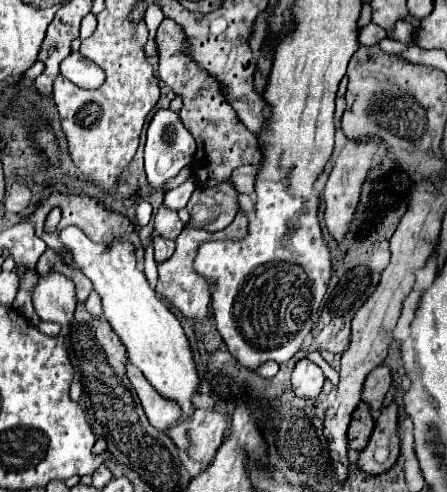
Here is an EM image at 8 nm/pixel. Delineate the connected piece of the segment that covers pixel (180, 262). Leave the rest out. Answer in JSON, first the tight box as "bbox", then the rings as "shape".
{"bbox":[157,213,249,321],"shape":[[[237,213],[237,217],[233,219],[233,223],[229,227],[225,227],[223,231],[217,231],[217,233],[209,233],[209,231],[203,231],[203,229],[195,229],[191,225],[187,225],[179,237],[177,237],[177,249],[175,249],[175,255],[171,259],[167,259],[165,263],[157,263],[157,269],[159,269],[159,281],[157,281],[157,295],[165,297],[167,301],[171,301],[187,319],[191,321],[205,321],[207,319],[207,313],[209,313],[209,303],[211,303],[211,291],[209,291],[209,283],[195,273],[193,269],[193,261],[197,257],[197,247],[205,241],[241,241],[245,239],[247,235],[247,225],[249,225],[249,219],[245,213]]]}

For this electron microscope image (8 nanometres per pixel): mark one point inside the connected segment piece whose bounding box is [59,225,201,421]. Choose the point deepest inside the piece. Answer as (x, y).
(156, 344)

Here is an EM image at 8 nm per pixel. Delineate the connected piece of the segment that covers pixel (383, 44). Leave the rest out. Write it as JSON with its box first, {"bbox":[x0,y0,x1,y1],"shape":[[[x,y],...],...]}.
{"bbox":[379,38,408,54],"shape":[[[384,38],[380,43],[379,46],[381,49],[389,54],[396,54],[399,52],[404,51],[408,44],[407,43],[402,43],[399,41],[391,40],[388,38]]]}

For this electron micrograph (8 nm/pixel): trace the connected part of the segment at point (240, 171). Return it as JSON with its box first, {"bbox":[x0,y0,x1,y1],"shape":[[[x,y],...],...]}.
{"bbox":[231,165,259,197],"shape":[[[255,165],[237,167],[237,171],[231,175],[231,181],[233,181],[233,185],[237,187],[239,193],[245,193],[245,195],[255,197],[255,177],[257,177],[257,169],[259,167],[255,167]]]}

